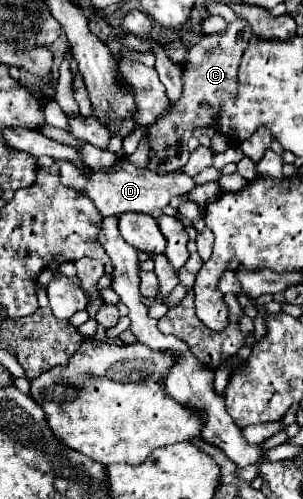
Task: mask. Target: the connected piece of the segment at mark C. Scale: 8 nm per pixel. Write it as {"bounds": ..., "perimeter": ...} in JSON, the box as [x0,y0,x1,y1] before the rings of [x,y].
{"bounds":[147,18,253,174],"perimeter":[[[237,18],[235,22],[229,22],[223,32],[207,34],[195,46],[191,46],[187,54],[187,66],[183,68],[185,88],[181,100],[175,106],[171,106],[169,112],[147,130],[149,144],[155,152],[153,160],[149,160],[149,168],[153,172],[165,174],[179,170],[187,164],[187,140],[191,138],[193,130],[197,126],[209,126],[209,122],[215,120],[215,114],[221,108],[221,104],[237,94],[237,68],[251,36],[253,34],[249,22]]]}

